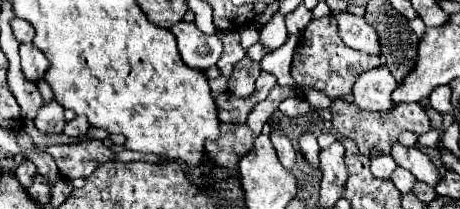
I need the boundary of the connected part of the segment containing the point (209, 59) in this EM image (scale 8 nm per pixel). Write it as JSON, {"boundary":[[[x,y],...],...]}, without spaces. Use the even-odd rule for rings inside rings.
{"boundary":[[[178,22],[170,28],[170,32],[176,36],[178,50],[186,66],[206,70],[218,62],[222,52],[222,42],[216,34],[208,36],[200,32],[194,22]]]}

